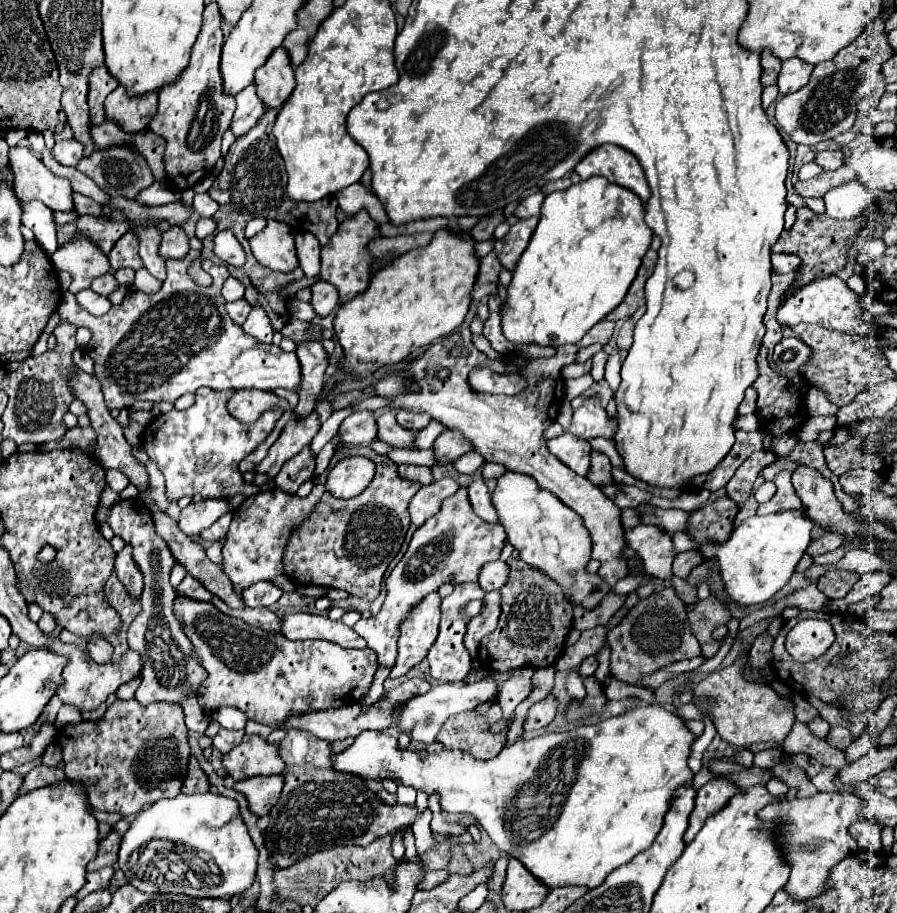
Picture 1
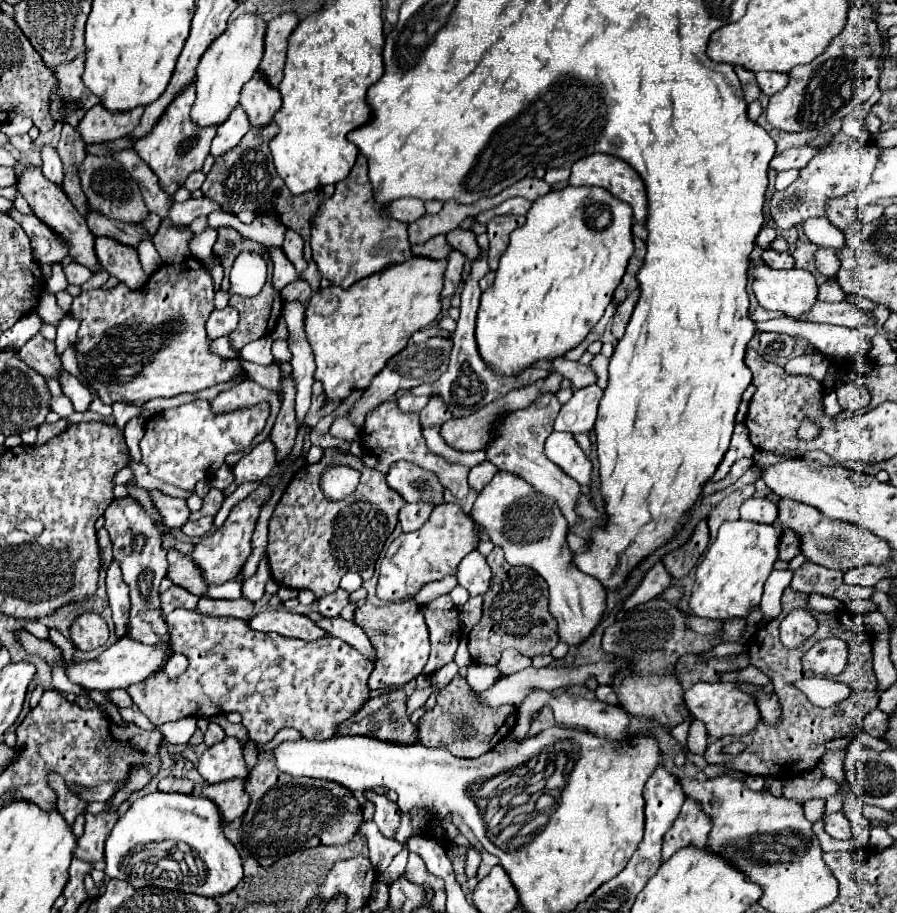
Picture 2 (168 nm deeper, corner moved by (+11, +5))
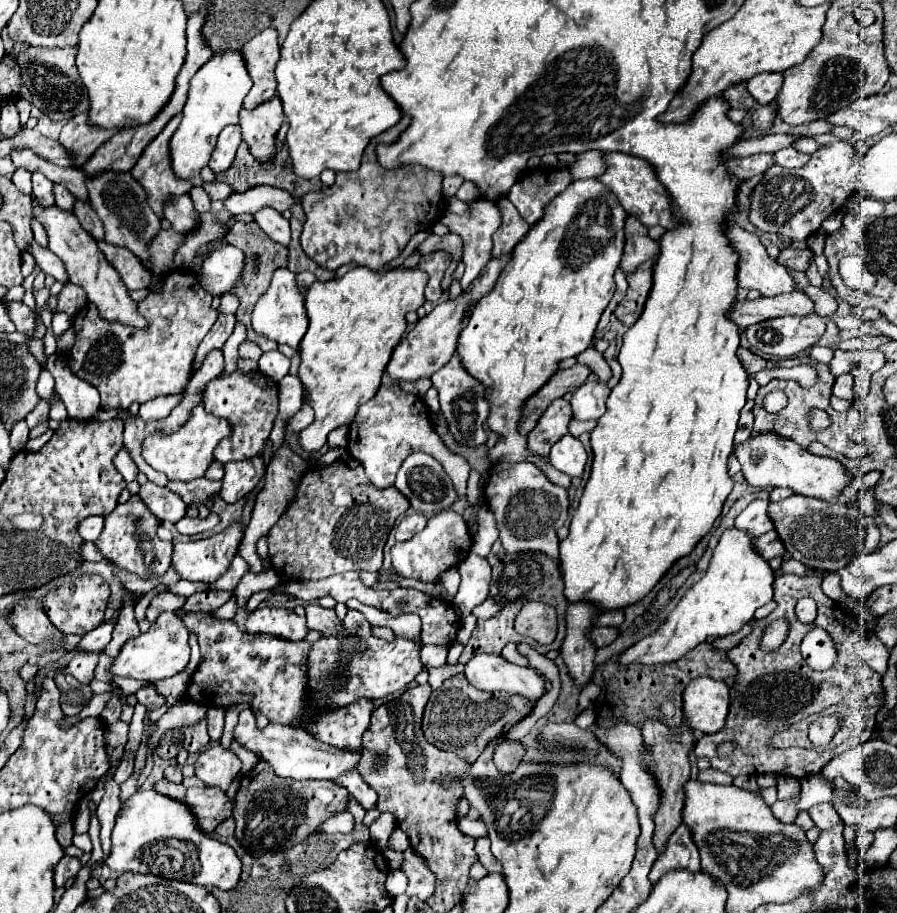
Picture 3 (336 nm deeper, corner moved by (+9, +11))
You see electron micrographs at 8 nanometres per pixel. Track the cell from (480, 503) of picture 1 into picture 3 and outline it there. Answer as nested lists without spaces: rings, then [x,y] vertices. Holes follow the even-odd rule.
[[[397,382],[383,384],[377,392],[377,396],[363,404],[349,426],[349,442],[347,452],[351,458],[355,458],[369,478],[369,482],[375,488],[389,488],[395,482],[395,474],[399,472],[403,460],[411,452],[427,452],[435,460],[441,462],[447,476],[453,480],[455,490],[459,496],[465,496],[467,490],[467,478],[469,478],[469,464],[465,458],[449,452],[445,444],[439,440],[439,436],[433,430],[429,408],[425,406],[423,398],[415,394],[407,394],[399,388]]]

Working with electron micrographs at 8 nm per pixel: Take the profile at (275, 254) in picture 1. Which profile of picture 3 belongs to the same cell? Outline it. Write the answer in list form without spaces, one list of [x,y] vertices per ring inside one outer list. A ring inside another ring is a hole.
[[[279,268],[273,274],[269,290],[255,304],[253,330],[257,334],[263,334],[265,338],[277,342],[277,344],[287,344],[287,346],[297,348],[301,338],[307,332],[307,324],[309,324],[309,318],[307,318],[307,312],[305,312],[305,298],[295,284],[295,274],[287,268]]]

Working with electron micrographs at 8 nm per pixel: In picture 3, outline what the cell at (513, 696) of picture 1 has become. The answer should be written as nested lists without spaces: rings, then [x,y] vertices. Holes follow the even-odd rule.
[[[507,644],[503,650],[501,650],[501,656],[513,664],[521,664],[521,666],[527,666],[527,660],[515,650],[515,644]]]

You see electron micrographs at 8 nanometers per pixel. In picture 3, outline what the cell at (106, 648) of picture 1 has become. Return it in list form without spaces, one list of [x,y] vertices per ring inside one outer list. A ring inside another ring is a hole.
[[[85,574],[85,576],[79,576],[71,584],[49,590],[47,596],[43,598],[43,610],[49,614],[53,626],[59,628],[63,634],[83,636],[103,624],[103,614],[105,614],[109,596],[111,596],[109,584],[99,574]]]

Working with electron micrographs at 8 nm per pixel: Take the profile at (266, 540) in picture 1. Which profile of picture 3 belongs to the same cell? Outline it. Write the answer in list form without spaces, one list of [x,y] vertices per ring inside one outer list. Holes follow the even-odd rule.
[[[231,524],[213,538],[175,544],[173,568],[181,580],[213,582],[225,574],[243,538],[241,524]]]

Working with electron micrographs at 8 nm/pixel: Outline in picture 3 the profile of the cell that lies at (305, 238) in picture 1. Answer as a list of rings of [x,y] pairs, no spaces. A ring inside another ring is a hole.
[[[261,208],[257,214],[257,224],[263,228],[263,232],[273,238],[279,244],[289,244],[291,240],[291,230],[289,230],[289,220],[283,218],[281,212],[273,210],[273,208]]]

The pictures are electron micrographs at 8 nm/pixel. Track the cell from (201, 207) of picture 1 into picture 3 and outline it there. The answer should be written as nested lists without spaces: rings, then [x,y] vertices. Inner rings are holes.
[[[217,181],[213,183],[205,182],[203,188],[210,195],[212,201],[224,201],[234,193],[234,190],[229,185]]]

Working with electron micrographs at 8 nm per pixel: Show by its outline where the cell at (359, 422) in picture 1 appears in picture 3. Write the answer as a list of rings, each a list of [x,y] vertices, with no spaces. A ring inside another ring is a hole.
[[[511,254],[501,256],[501,258],[491,258],[489,264],[481,270],[481,274],[475,278],[475,282],[471,282],[469,290],[463,290],[455,300],[449,298],[449,300],[437,304],[425,318],[421,318],[417,322],[417,326],[395,348],[395,352],[387,364],[387,374],[391,376],[391,380],[417,380],[421,376],[432,376],[435,370],[443,368],[451,360],[451,356],[455,354],[455,348],[457,348],[459,332],[463,328],[463,318],[471,312],[471,306],[475,302],[479,302],[487,292],[493,290],[501,270],[507,266],[509,260],[511,260]]]

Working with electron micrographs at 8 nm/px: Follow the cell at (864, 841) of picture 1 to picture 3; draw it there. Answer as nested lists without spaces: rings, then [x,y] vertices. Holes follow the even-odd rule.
[[[827,802],[811,806],[811,808],[807,810],[807,814],[811,816],[811,820],[815,822],[815,826],[817,826],[819,830],[829,830],[829,828],[833,828],[837,822],[841,822],[841,818],[837,816],[835,808],[833,808],[831,804],[827,804]]]

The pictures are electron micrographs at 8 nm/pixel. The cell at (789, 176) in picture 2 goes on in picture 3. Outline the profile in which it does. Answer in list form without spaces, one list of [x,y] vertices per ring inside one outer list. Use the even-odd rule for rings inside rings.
[[[787,148],[787,150],[779,150],[779,152],[775,152],[773,158],[775,158],[775,164],[779,164],[779,166],[785,166],[785,168],[797,168],[797,166],[807,164],[811,156],[799,152],[799,150],[795,150],[795,148]]]

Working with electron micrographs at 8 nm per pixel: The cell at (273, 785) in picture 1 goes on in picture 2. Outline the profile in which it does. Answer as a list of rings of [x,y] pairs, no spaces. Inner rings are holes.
[[[225,780],[221,784],[209,784],[203,794],[219,806],[225,822],[241,818],[249,808],[249,794],[245,792],[245,780]]]

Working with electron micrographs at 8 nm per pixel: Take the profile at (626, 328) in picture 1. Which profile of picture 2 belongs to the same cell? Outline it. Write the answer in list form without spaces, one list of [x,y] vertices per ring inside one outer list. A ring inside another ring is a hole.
[[[639,290],[631,292],[631,294],[627,296],[627,300],[617,306],[617,312],[615,312],[613,324],[611,324],[611,334],[613,334],[615,338],[623,338],[625,326],[627,326],[627,322],[629,322],[629,318],[631,318],[631,312],[633,312],[633,308],[635,308],[637,298],[639,298]]]

